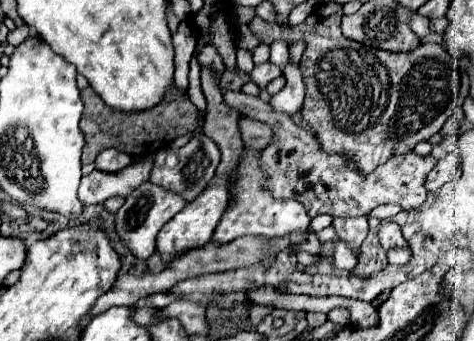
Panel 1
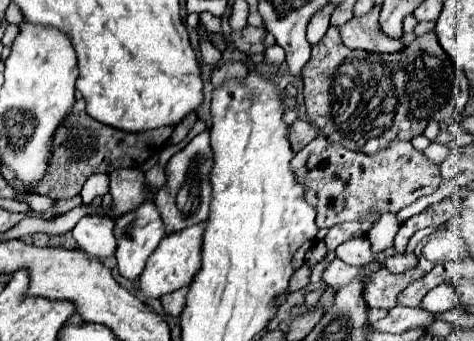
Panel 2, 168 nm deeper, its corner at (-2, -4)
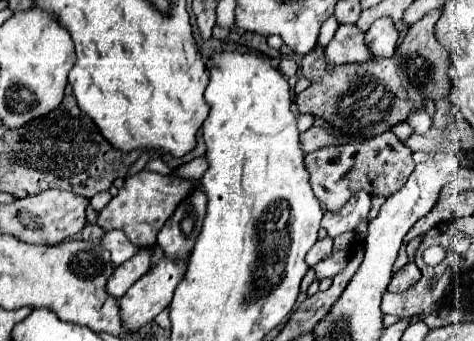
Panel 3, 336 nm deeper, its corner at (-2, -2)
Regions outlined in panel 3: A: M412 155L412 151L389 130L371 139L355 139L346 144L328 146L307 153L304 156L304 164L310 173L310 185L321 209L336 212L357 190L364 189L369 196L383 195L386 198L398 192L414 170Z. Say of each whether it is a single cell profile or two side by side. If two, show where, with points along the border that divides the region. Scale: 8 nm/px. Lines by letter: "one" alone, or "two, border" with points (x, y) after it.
A: one

